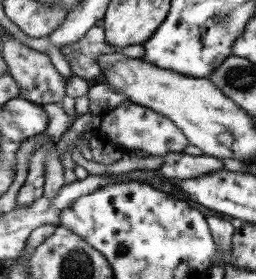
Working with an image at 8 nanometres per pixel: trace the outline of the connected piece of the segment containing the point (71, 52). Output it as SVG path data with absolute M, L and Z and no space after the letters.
M91 27L81 39L77 39L73 45L63 47L61 55L69 63L75 77L93 81L97 75L101 75L101 67L97 65L97 57L101 55L125 55L129 59L143 59L143 45L133 47L113 47L105 43L105 31L103 27Z

